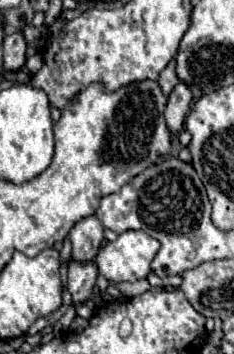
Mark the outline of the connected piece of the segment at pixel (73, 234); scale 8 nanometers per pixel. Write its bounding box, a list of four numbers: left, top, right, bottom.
[68,216,104,262]

